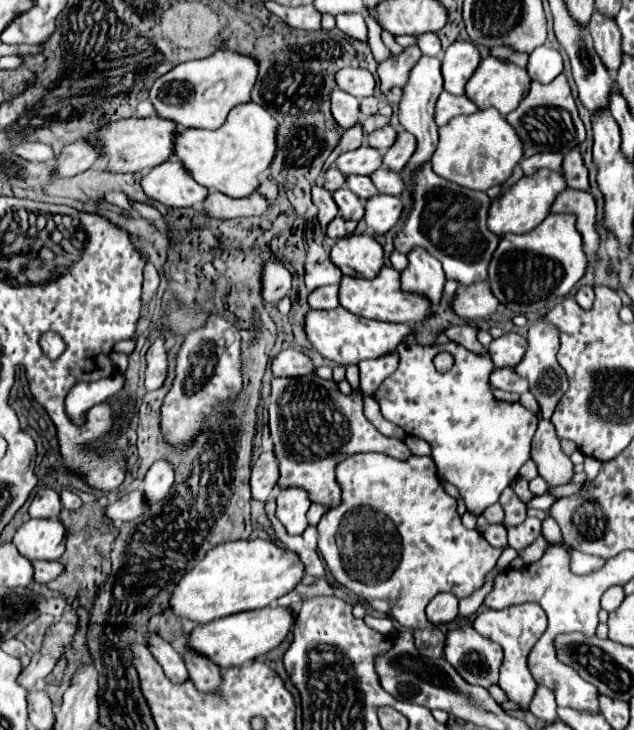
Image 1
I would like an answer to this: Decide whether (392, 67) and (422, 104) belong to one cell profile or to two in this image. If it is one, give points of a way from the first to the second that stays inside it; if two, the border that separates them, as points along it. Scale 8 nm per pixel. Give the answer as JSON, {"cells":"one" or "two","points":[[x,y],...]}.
{"cells":"two","points":[[402,88],[408,82],[409,72],[412,70],[412,67],[416,65],[416,63],[420,60],[420,57],[423,54]]}

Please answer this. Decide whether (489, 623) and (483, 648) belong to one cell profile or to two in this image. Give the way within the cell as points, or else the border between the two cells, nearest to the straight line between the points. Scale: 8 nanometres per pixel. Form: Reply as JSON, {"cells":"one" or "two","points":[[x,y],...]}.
{"cells":"two","points":[[471,624],[475,631],[478,631],[486,639],[499,644],[503,649],[504,659],[500,667],[498,684]]}

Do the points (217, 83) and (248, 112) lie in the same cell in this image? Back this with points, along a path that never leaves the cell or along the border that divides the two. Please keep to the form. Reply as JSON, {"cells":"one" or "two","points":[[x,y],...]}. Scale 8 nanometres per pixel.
{"cells":"two","points":[[182,129],[219,129],[224,125],[230,111],[234,107],[251,100]]}

